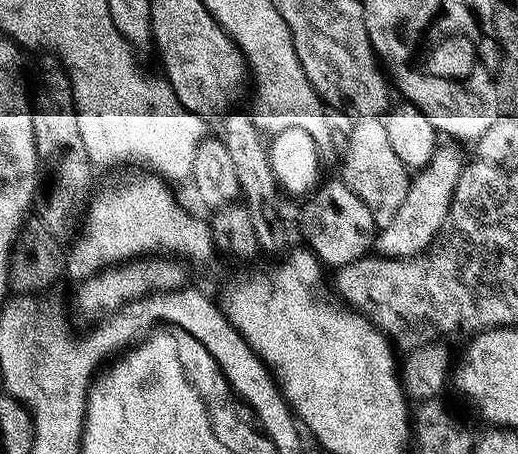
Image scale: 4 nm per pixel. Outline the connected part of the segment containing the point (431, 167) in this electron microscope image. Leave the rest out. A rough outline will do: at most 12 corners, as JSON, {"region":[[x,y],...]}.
{"region":[[453,143],[416,170],[380,256],[414,257],[439,235],[463,168]]}

